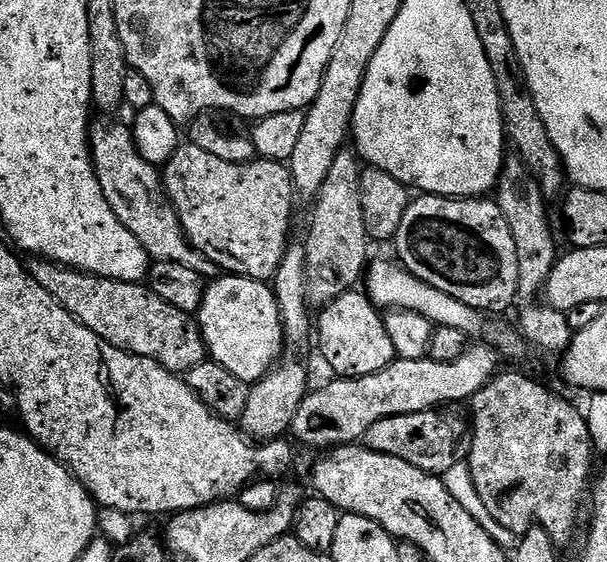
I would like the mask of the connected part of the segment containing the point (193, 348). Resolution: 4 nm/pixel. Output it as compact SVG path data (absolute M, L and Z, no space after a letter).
M32 258L29 263L31 277L52 295L85 329L93 329L110 347L116 347L142 359L152 359L165 369L185 373L193 365L208 362L207 346L195 315L173 309L143 283L126 283L88 275L73 267L61 267L47 259Z

